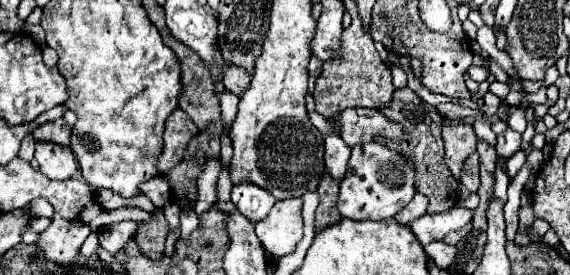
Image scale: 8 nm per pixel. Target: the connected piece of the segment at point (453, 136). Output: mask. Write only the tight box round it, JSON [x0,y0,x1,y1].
[443,119,477,181]

